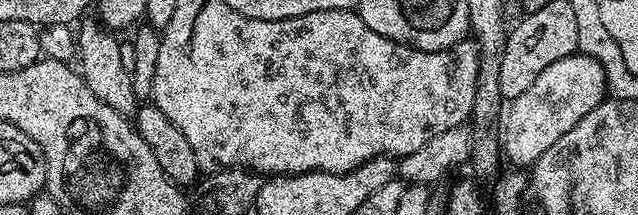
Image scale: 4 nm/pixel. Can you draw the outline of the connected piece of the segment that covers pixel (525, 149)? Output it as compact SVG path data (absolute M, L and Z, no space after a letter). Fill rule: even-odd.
M584 53L569 54L564 60L556 60L549 68L544 68L536 81L520 96L509 99L504 110L504 121L501 123L500 142L504 154L511 158L518 168L530 168L560 136L564 136L592 108L607 101L606 73L601 64L592 56Z

